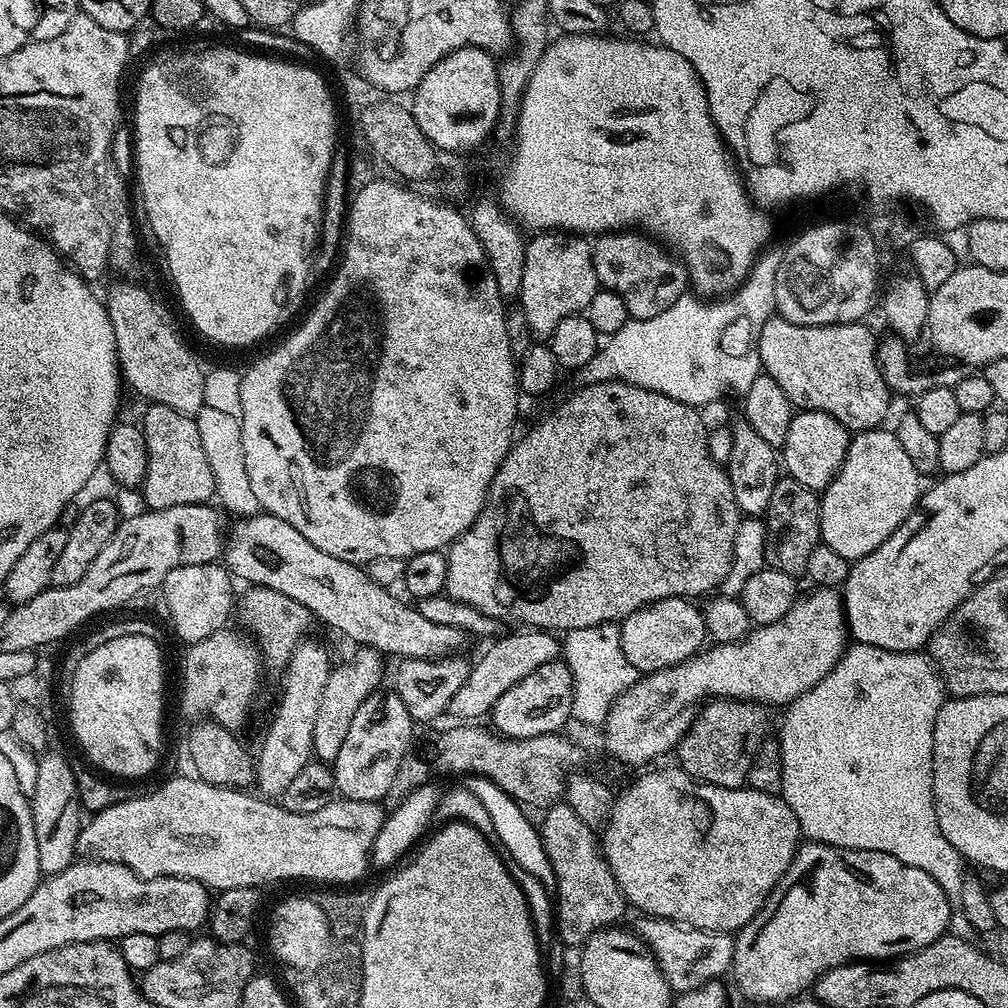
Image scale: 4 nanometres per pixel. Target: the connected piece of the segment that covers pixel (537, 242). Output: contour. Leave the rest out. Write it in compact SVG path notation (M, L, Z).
M549 230L533 235L524 249L526 266L522 266L518 308L524 313L533 337L549 338L562 318L583 314L586 306L590 306L590 298L594 298L600 288L594 274L592 244L579 234Z

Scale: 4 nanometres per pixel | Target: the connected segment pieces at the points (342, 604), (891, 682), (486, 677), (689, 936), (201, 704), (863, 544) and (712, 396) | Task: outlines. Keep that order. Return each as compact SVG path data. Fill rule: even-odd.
M255 514L235 522L227 533L222 553L223 563L233 577L294 598L294 602L306 606L319 623L321 620L329 624L334 631L353 640L353 645L377 648L388 658L442 660L446 656L460 656L470 643L467 632L454 626L438 626L422 618L415 606L403 604L395 591L372 580L363 567L342 562L342 558L318 550L314 542L306 542L290 522L267 514Z
M853 643L845 647L840 655L840 660L806 694L787 705L784 716L784 725L780 728L778 735L779 751L781 756L781 786L779 795L794 810L794 818L798 818L798 826L801 833L808 840L817 840L819 844L829 844L835 848L853 848L859 852L881 852L898 858L906 866L918 866L918 870L926 870L934 882L948 895L948 899L956 902L962 891L962 884L966 877L966 861L950 842L942 834L936 817L936 803L934 802L934 790L932 789L932 747L934 746L934 718L938 718L938 710L944 705L946 689L936 670L936 665L923 651L918 652L891 652L882 650L878 646L869 644Z
M512 630L509 636L503 636L489 643L493 644L485 650L484 657L477 664L469 667L466 682L462 682L454 698L450 698L447 712L462 722L476 722L481 719L479 716L487 717L510 686L518 686L522 678L534 674L538 666L546 666L546 662L557 659L562 652L561 641L547 630Z
M641 915L639 919L634 925L634 931L652 953L673 993L689 992L731 973L736 941L729 933L692 928L688 924L675 924L672 920L657 916Z
M225 626L210 634L210 638L202 638L202 642L187 645L184 693L180 696L186 715L207 718L233 730L240 730L247 722L252 699L260 688L262 657L259 643L251 635L240 632L235 632L232 626Z
M868 428L849 439L844 465L820 496L820 539L850 562L878 550L920 503L920 472L902 450L895 431L886 429Z
M772 251L756 256L751 270L728 296L732 296L729 300L686 294L670 310L662 310L654 318L630 318L618 334L603 341L586 363L582 369L583 383L621 380L661 392L697 410L703 409L703 404L722 399L727 392L743 394L750 390L754 378L762 372L755 347L758 329L776 310L774 282L782 256L779 251Z

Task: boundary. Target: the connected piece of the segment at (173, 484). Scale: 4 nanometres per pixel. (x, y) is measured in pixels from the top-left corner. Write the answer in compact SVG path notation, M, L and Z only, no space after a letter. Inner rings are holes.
M149 403L144 412L142 427L146 438L148 465L142 485L144 500L149 509L206 504L213 499L214 477L207 462L195 419L170 406Z

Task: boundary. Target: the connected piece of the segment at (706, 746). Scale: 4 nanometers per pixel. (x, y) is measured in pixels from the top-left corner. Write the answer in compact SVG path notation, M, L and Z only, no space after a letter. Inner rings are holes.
M713 698L697 711L691 726L684 731L675 755L680 755L679 767L696 780L723 788L743 788L761 744L766 739L768 728L765 705L752 700L725 700Z

